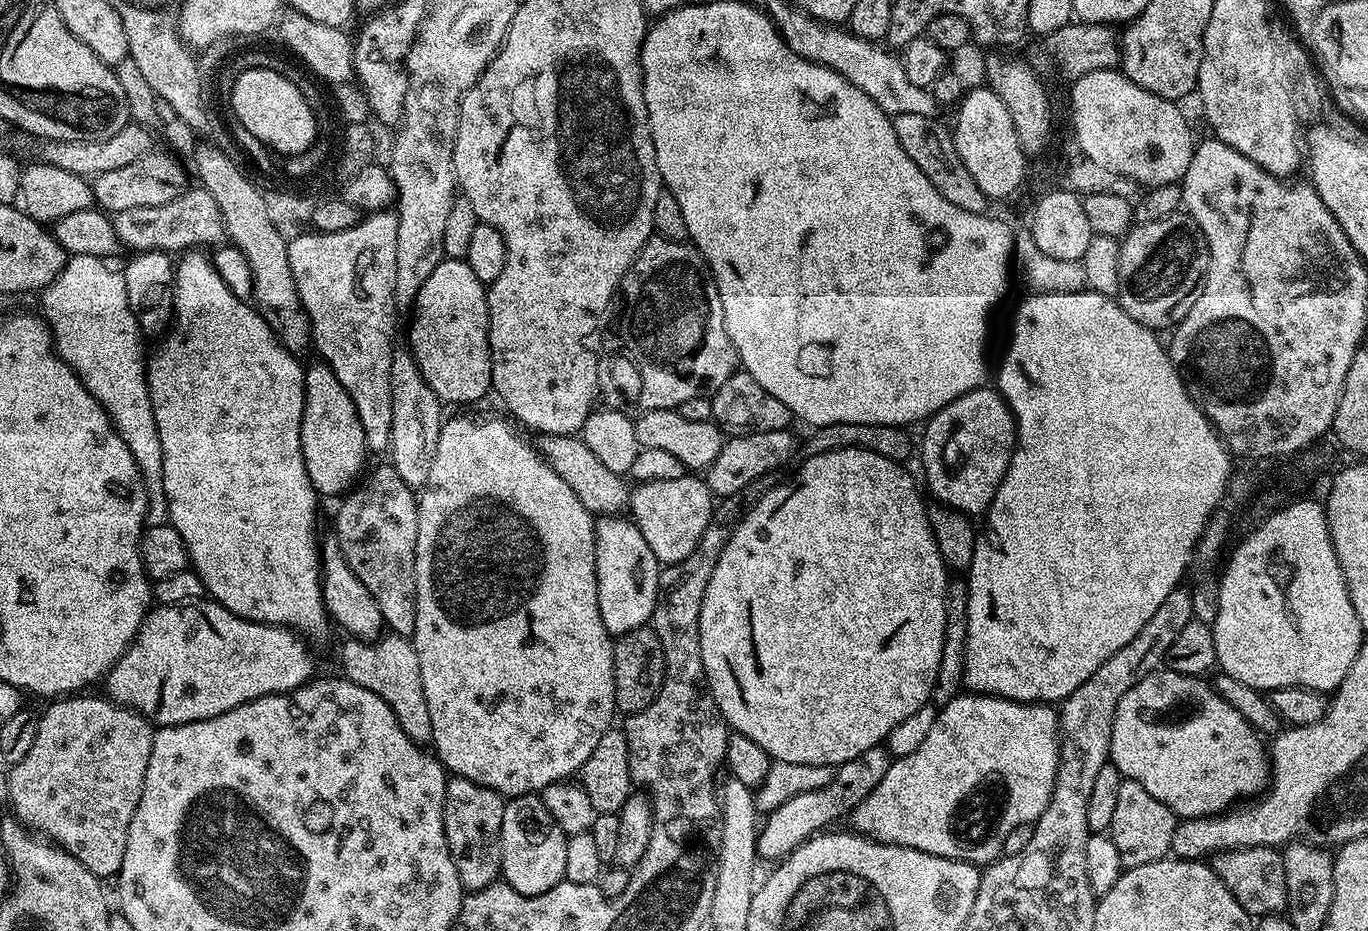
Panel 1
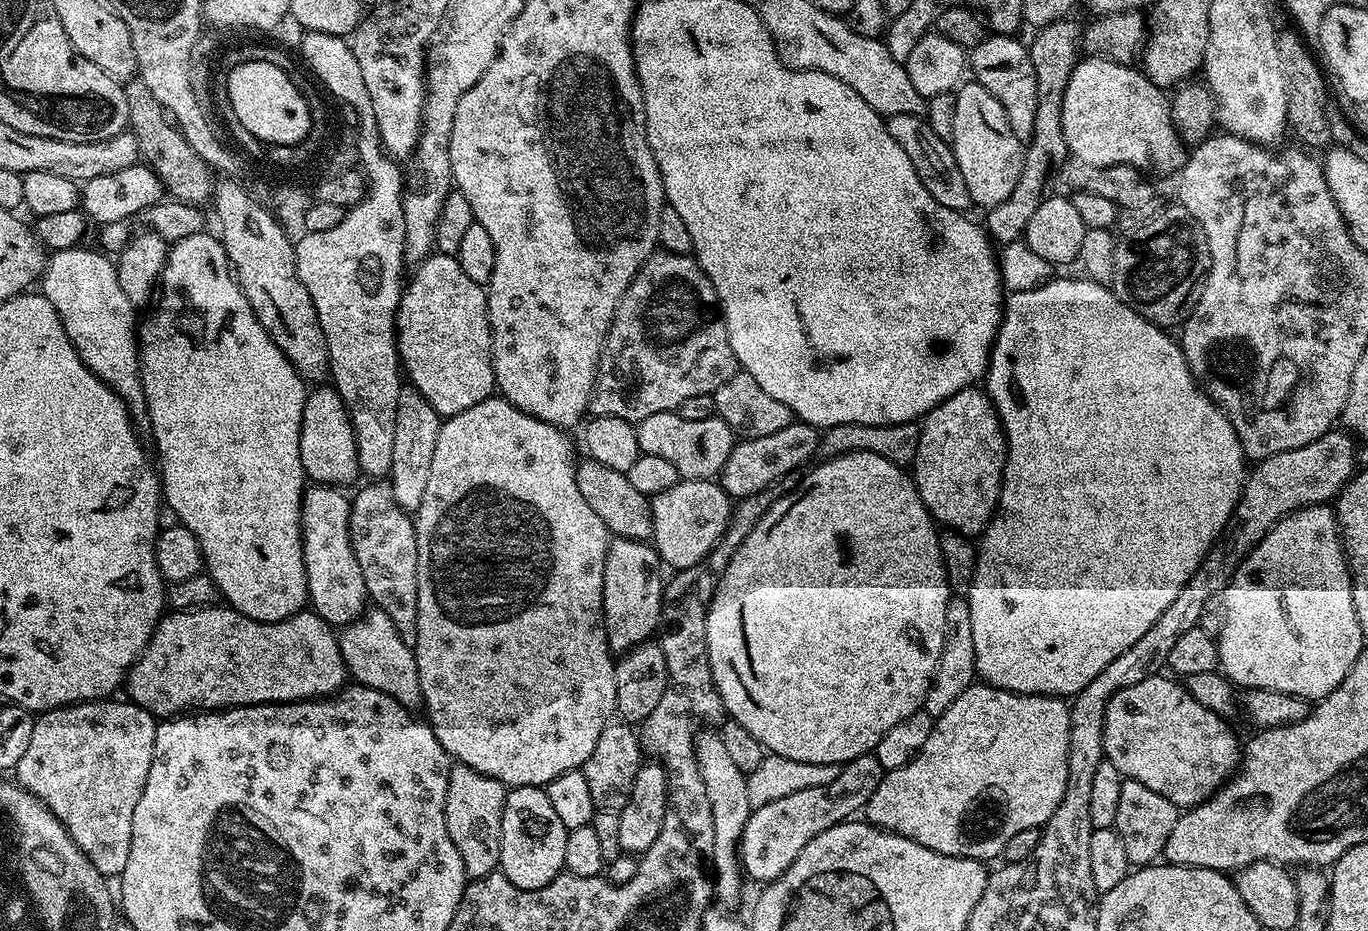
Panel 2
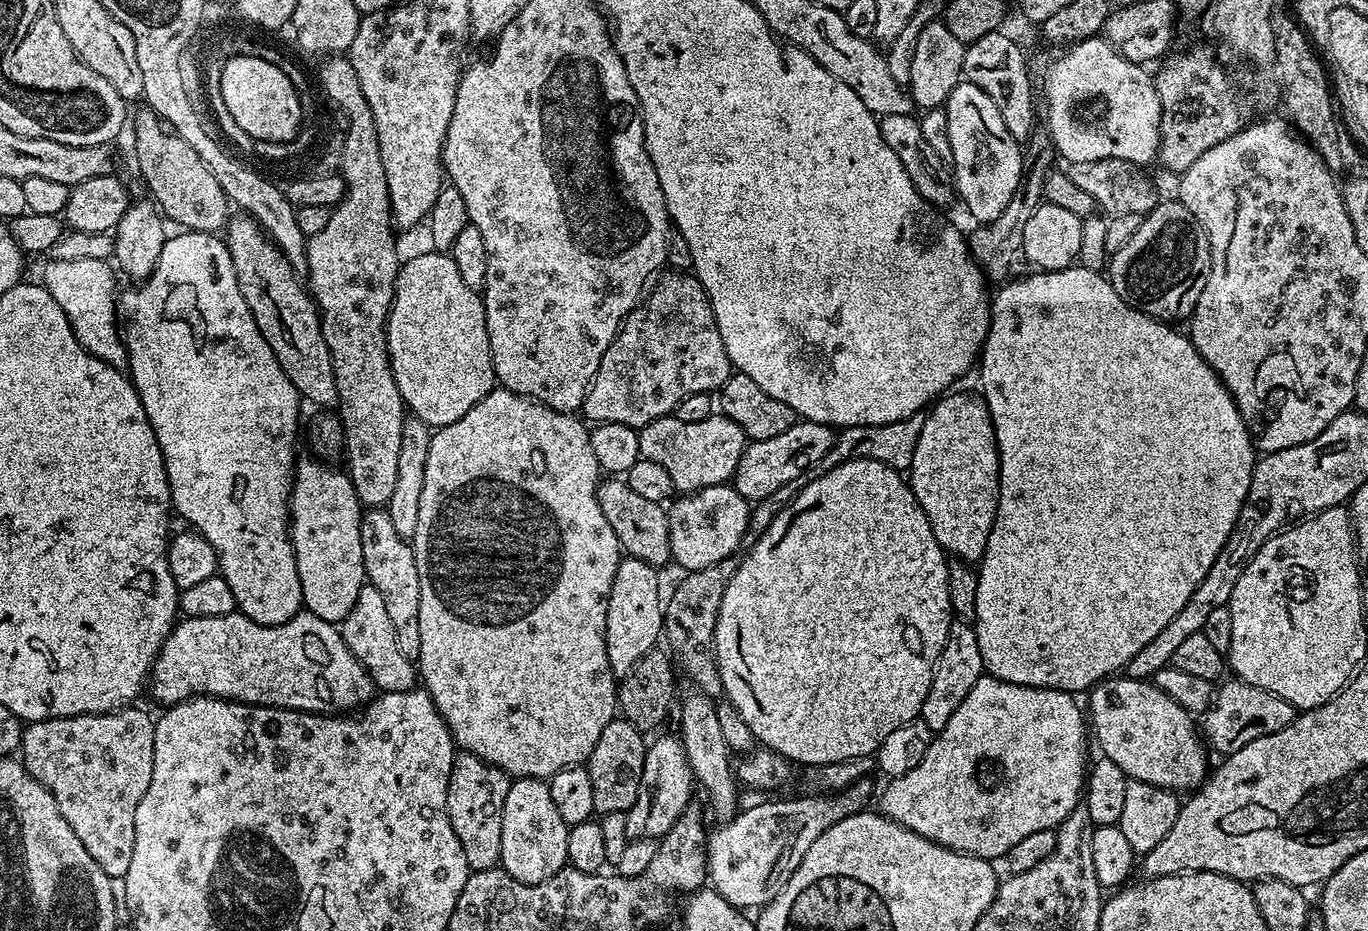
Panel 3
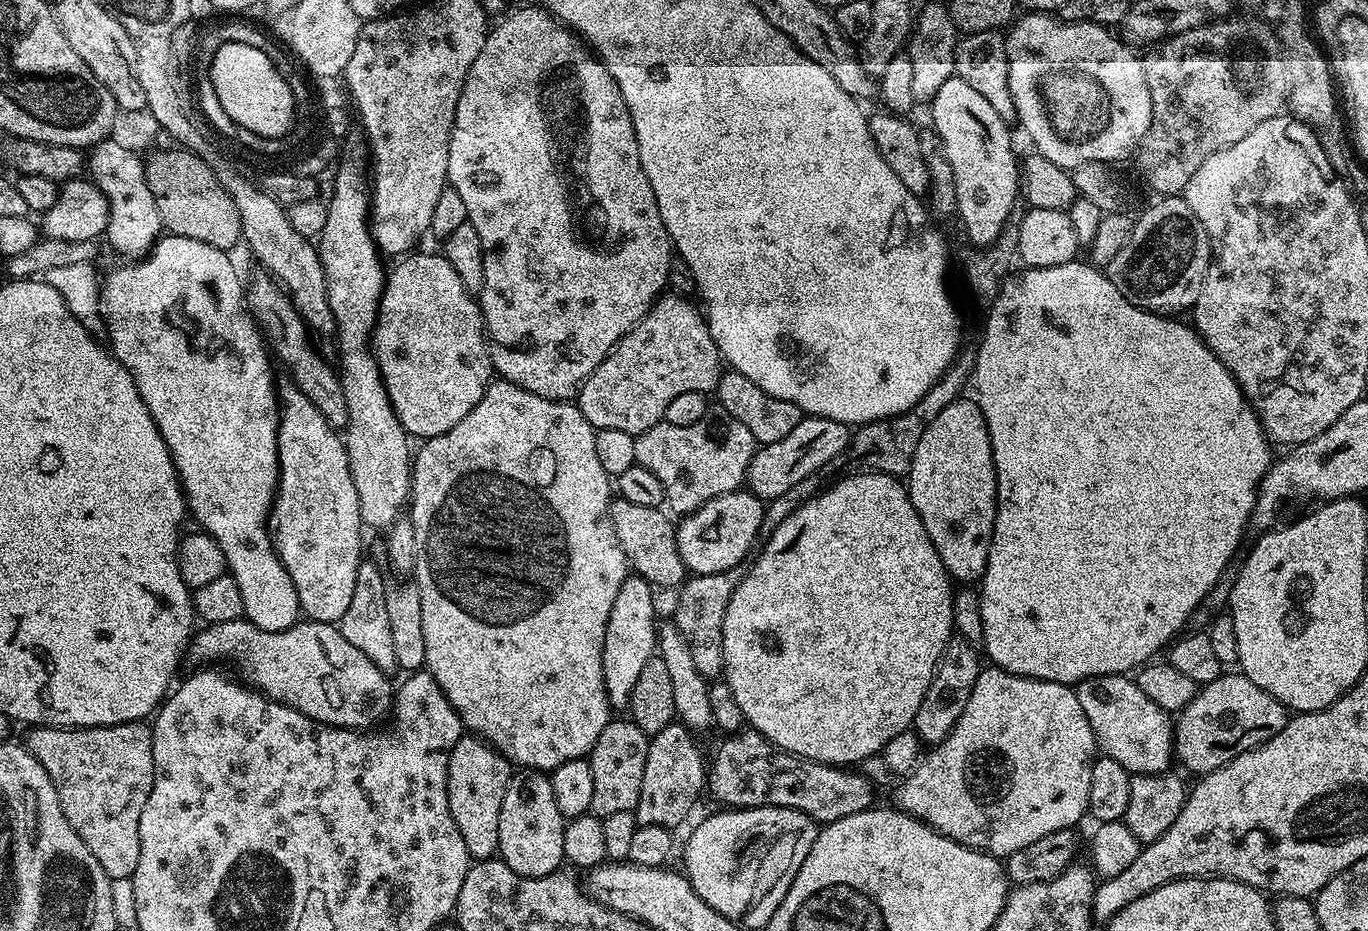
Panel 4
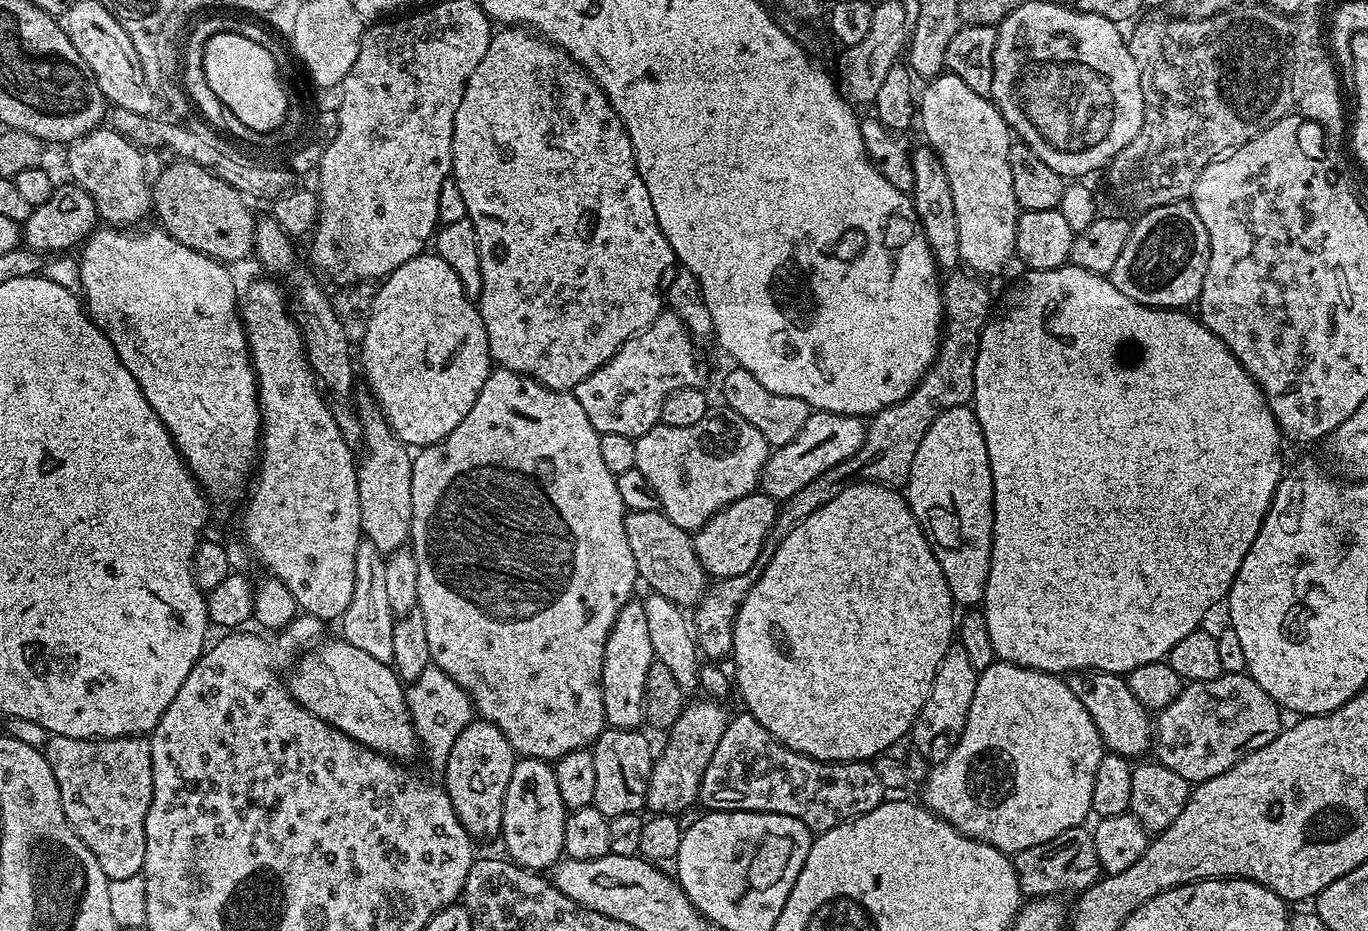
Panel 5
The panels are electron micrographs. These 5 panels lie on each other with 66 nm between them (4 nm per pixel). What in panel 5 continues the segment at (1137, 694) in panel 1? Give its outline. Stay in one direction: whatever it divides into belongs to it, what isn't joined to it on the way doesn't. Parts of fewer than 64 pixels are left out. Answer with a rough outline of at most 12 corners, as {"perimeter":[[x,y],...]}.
{"perimeter":[[1067,677],[1105,749],[1140,758],[1152,748],[1149,709],[1127,679]]}

